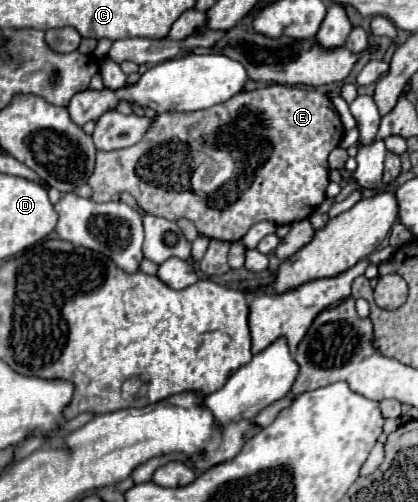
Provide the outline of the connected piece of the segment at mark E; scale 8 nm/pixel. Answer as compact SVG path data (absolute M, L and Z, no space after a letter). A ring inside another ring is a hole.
M268 85L268 87L254 89L254 91L240 91L238 95L230 97L228 101L218 103L218 105L214 105L210 109L204 109L204 111L162 113L162 115L158 115L158 121L154 121L148 127L146 135L136 145L124 147L124 149L116 149L116 151L98 151L96 167L94 167L92 177L88 179L88 185L92 187L92 199L94 201L116 201L116 199L120 199L120 193L130 193L132 197L138 199L138 205L144 211L148 211L150 215L166 217L170 221L186 217L198 227L200 235L206 235L210 239L222 239L222 241L234 243L234 241L240 241L248 233L248 229L252 225L256 225L258 221L272 221L276 225L286 225L286 223L296 223L296 221L306 219L314 211L314 207L318 207L324 201L324 197L326 197L324 191L328 187L328 155L342 141L342 135L344 135L344 125L340 121L340 115L336 111L336 107L332 105L332 101L326 99L320 91L300 89L300 87L286 87L286 85ZM224 135L226 137L234 137L234 139L224 143L224 141L218 139L218 137L224 137ZM250 143L254 143L260 151L258 153L250 151ZM242 173L244 173L244 185L228 185L232 179L236 179Z

